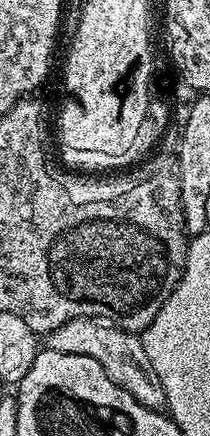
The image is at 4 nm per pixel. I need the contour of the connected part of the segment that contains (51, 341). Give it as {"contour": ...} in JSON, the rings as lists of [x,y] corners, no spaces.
{"contour":[[[75,318],[46,335],[46,346],[54,352],[90,356],[90,360],[98,360],[106,376],[110,376],[114,384],[130,392],[130,396],[134,396],[138,404],[151,410],[165,409],[166,388],[162,388],[162,380],[158,380],[154,368],[150,365],[150,359],[146,357],[146,348],[142,348],[139,333],[123,330],[121,326],[114,326],[98,318]]]}

